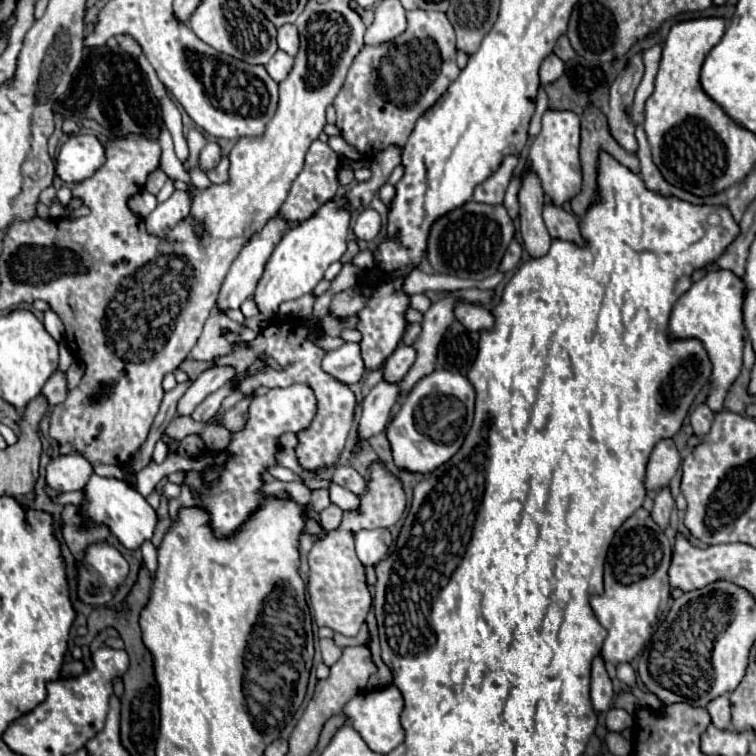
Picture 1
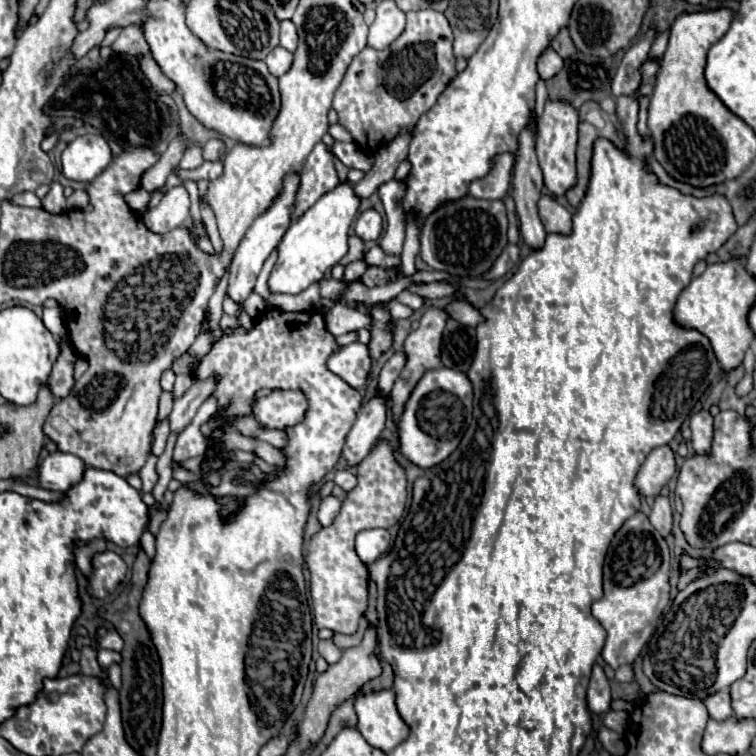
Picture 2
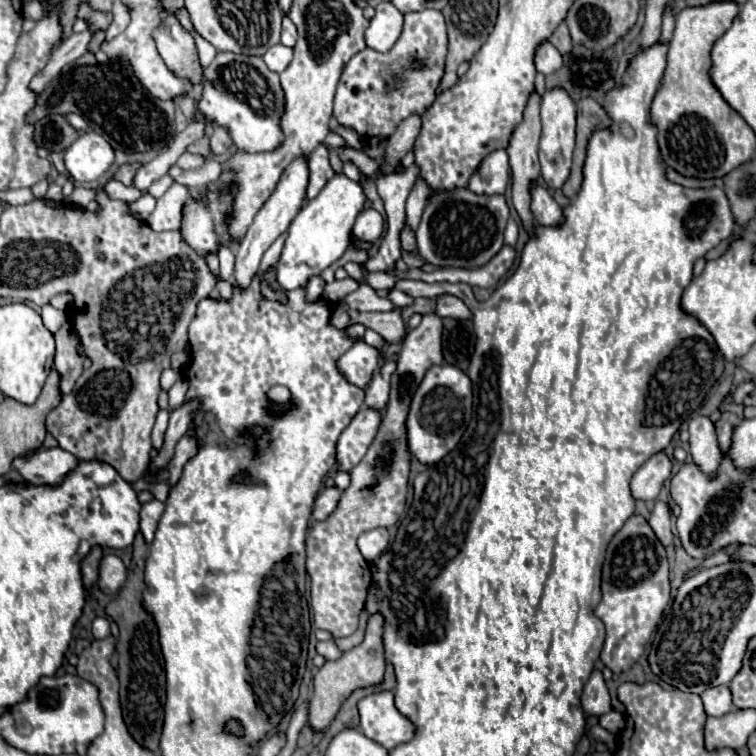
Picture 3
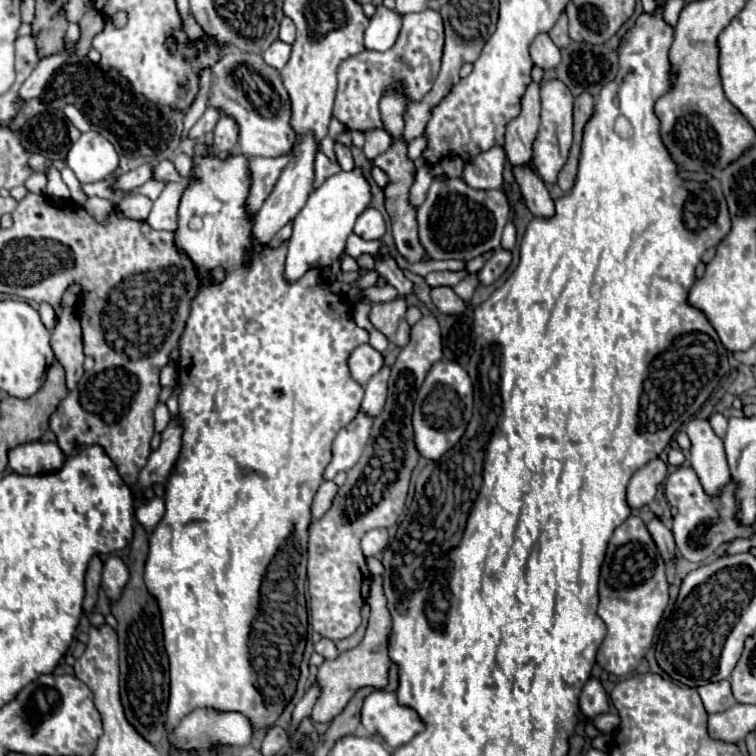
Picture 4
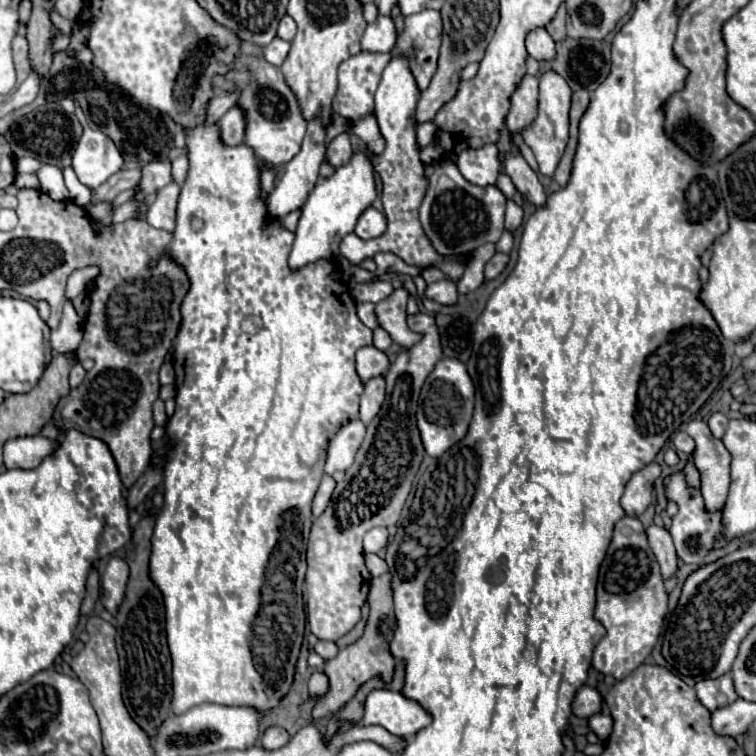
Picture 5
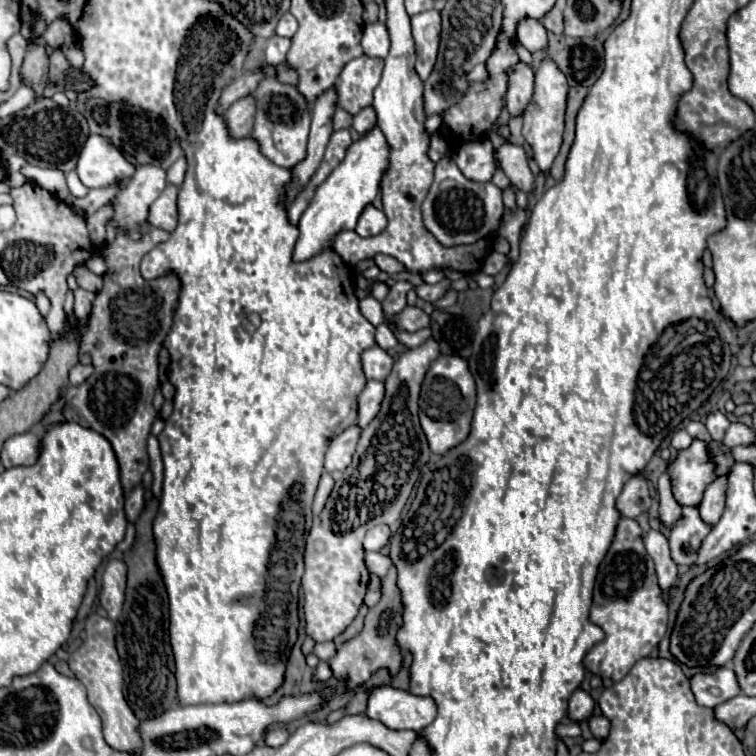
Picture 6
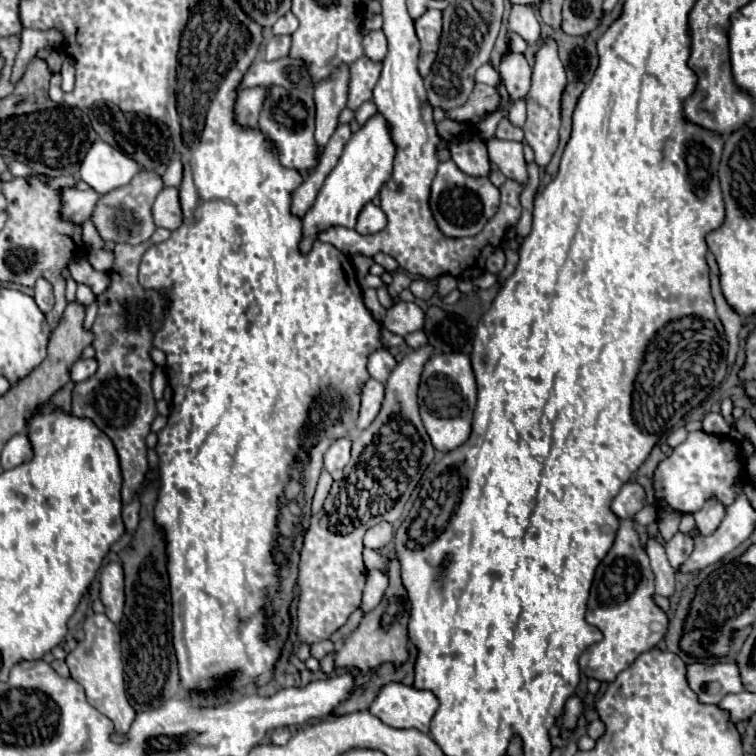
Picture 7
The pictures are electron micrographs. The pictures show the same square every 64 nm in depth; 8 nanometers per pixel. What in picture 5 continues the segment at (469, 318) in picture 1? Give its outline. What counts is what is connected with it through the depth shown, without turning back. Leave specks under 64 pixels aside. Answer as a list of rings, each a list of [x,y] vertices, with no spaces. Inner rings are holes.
[[[442,280],[436,284],[428,284],[426,288],[426,296],[442,306],[454,306],[458,300],[456,294],[456,284],[452,280]]]

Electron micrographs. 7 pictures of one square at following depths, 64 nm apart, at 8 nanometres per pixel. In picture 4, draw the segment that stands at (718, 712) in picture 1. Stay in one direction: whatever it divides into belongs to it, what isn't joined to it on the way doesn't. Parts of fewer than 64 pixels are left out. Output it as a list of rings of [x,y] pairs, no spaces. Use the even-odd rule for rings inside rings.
[[[724,680],[720,684],[706,684],[704,688],[698,690],[704,708],[708,714],[716,714],[716,712],[724,712],[730,708],[730,702],[734,702],[732,692],[730,692],[730,682]]]

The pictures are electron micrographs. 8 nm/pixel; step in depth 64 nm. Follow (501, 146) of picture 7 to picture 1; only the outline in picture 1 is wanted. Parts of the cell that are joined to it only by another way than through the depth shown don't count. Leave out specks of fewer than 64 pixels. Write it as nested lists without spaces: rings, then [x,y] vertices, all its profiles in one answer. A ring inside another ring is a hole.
[[[546,204],[542,216],[544,216],[546,228],[552,238],[566,240],[566,242],[572,242],[578,246],[586,246],[586,240],[580,234],[578,220],[570,212],[566,212],[564,208],[556,208],[554,204]]]

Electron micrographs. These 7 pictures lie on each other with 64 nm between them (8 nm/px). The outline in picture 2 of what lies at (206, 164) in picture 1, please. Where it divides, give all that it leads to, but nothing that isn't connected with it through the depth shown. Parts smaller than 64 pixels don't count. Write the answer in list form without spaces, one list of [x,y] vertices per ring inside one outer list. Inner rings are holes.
[[[218,138],[208,140],[208,142],[204,144],[204,148],[202,148],[202,156],[204,156],[206,162],[216,162],[216,160],[220,160],[224,152],[226,152],[226,146],[224,146],[224,142],[218,140]]]

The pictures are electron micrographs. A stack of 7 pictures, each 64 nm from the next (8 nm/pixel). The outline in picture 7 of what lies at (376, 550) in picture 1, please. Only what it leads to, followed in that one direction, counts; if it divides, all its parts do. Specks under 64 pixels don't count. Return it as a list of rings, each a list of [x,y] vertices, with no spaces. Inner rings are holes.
[[[376,524],[374,528],[370,528],[364,536],[364,546],[372,548],[372,550],[380,550],[382,546],[386,546],[390,540],[394,538],[394,530],[390,524]]]

